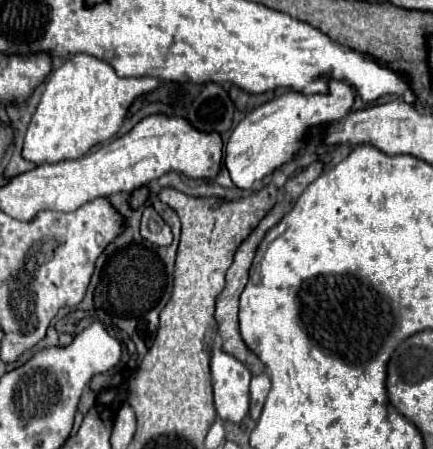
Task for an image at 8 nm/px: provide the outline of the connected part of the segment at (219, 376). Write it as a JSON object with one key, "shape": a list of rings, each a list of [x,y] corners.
{"shape":[[[220,346],[212,350],[210,370],[218,416],[222,420],[242,422],[250,404],[250,370],[240,360],[226,354]]]}

